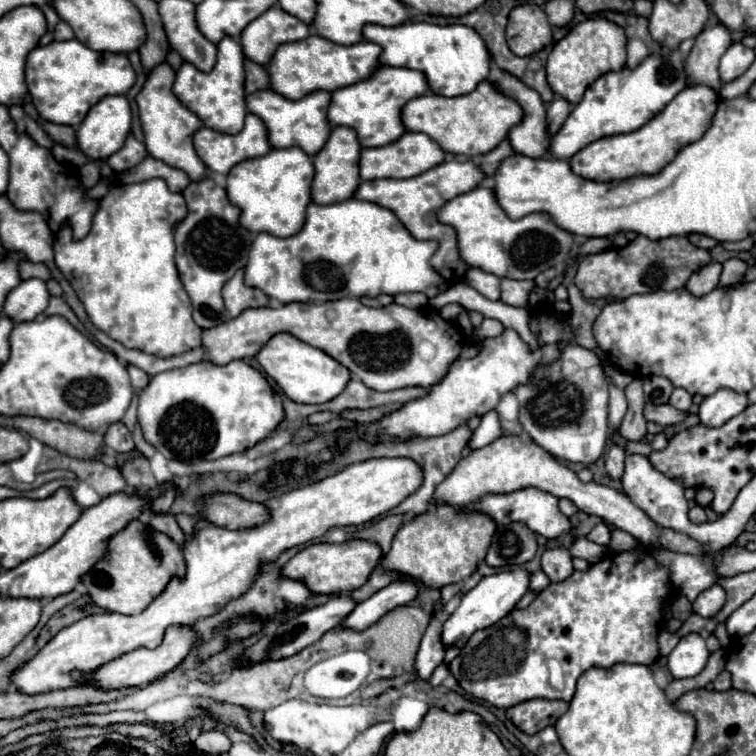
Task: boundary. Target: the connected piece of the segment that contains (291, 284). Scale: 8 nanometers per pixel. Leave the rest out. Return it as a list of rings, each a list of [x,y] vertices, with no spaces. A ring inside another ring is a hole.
[[[349,199],[349,201],[341,201],[341,203],[333,203],[333,205],[317,205],[317,203],[311,203],[307,207],[307,219],[305,219],[305,225],[303,229],[289,237],[289,239],[281,239],[281,237],[275,237],[275,235],[269,235],[269,233],[259,233],[257,239],[253,241],[253,249],[249,251],[249,265],[245,267],[245,285],[249,287],[255,287],[255,289],[261,289],[267,297],[275,297],[283,303],[291,303],[291,301],[303,301],[303,303],[323,303],[323,301],[333,301],[333,299],[341,299],[341,297],[363,297],[363,295],[369,295],[369,297],[377,297],[377,295],[397,295],[397,293],[423,293],[427,297],[435,297],[443,291],[449,289],[449,283],[443,279],[443,275],[439,275],[433,267],[431,267],[431,257],[433,253],[439,249],[439,243],[437,241],[417,241],[407,229],[405,225],[401,225],[401,221],[397,219],[397,215],[387,209],[387,207],[381,207],[377,203],[369,203],[369,201],[361,201],[361,199]]]

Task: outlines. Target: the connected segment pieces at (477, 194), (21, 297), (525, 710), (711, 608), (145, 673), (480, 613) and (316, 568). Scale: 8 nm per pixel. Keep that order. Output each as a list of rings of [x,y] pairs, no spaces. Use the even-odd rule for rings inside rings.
[[[477,187],[447,201],[439,213],[439,221],[457,229],[459,253],[467,265],[479,267],[497,277],[535,279],[549,267],[563,271],[567,259],[573,257],[575,251],[573,235],[555,225],[547,213],[531,213],[521,219],[511,219],[499,207],[493,189],[485,187]]]
[[[27,279],[21,281],[17,289],[9,293],[5,299],[3,313],[13,321],[13,323],[23,323],[23,321],[33,321],[39,313],[43,313],[49,305],[49,291],[45,281],[41,279]]]
[[[531,699],[523,701],[515,707],[507,709],[509,721],[527,735],[535,735],[541,729],[555,725],[557,719],[567,711],[565,701],[547,701],[547,699]]]
[[[719,585],[709,587],[693,601],[693,611],[701,617],[713,617],[725,603],[725,591]]]
[[[191,625],[169,627],[165,631],[163,643],[157,649],[135,649],[133,653],[127,653],[125,657],[119,657],[117,661],[111,661],[109,665],[103,665],[97,671],[97,677],[95,677],[93,685],[103,687],[103,689],[115,689],[115,687],[123,689],[123,687],[131,687],[131,685],[151,683],[159,675],[165,675],[165,673],[173,671],[189,655],[189,651],[197,643],[197,639],[199,639],[199,635],[195,633],[195,629]]]
[[[503,571],[497,575],[483,577],[479,581],[479,585],[475,585],[471,591],[467,591],[463,595],[459,607],[443,623],[441,643],[445,645],[445,649],[451,649],[451,647],[461,649],[475,631],[483,631],[483,629],[495,625],[499,619],[503,619],[515,607],[515,603],[525,595],[527,585],[529,585],[529,573],[525,573],[525,571]]]
[[[355,539],[355,541],[339,543],[339,545],[317,543],[317,545],[301,549],[293,559],[289,559],[287,565],[281,567],[281,575],[287,579],[303,581],[311,593],[325,593],[325,595],[351,593],[353,589],[361,587],[369,579],[379,559],[381,559],[381,549],[369,541]]]

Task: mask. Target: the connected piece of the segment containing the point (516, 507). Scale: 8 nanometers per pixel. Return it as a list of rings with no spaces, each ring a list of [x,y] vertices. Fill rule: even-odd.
[[[521,489],[517,493],[503,493],[503,495],[493,495],[493,497],[481,497],[481,501],[465,507],[467,511],[475,511],[475,513],[485,513],[489,515],[497,525],[509,525],[509,523],[525,523],[533,533],[543,535],[545,539],[557,539],[563,533],[571,531],[573,525],[571,521],[559,511],[557,507],[557,497],[553,497],[551,493],[539,491],[539,489]]]

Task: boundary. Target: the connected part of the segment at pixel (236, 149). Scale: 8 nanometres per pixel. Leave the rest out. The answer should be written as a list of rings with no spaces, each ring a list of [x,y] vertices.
[[[247,113],[245,117],[245,127],[241,133],[237,135],[225,135],[225,133],[217,133],[213,129],[199,129],[193,137],[193,145],[195,145],[195,151],[197,155],[201,157],[201,161],[207,165],[207,169],[215,171],[215,173],[223,173],[227,175],[229,169],[245,159],[253,159],[253,157],[263,157],[265,153],[271,151],[271,145],[269,145],[269,137],[267,137],[267,129],[265,129],[265,123],[253,115],[253,113]]]

